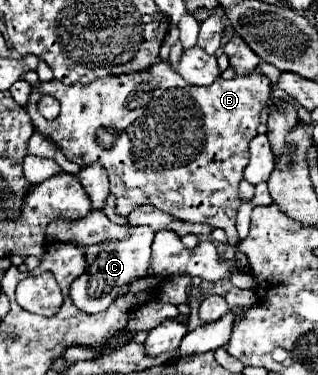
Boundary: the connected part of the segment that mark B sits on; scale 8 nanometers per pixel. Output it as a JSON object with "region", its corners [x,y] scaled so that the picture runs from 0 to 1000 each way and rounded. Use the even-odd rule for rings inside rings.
{"region":[[[506,163],[456,189],[318,205],[280,227],[198,227],[173,211],[148,221],[129,216],[97,237],[79,296],[91,301],[110,349],[167,376],[217,429],[248,440],[318,435],[330,445],[349,483],[349,515],[362,520],[362,563],[374,573],[406,573],[443,547],[481,547],[588,595],[695,605],[714,621],[720,653],[745,653],[739,573],[758,541],[745,499],[764,477],[764,451],[783,435],[783,376],[808,360],[821,296],[846,275],[852,216],[814,195],[745,200],[733,211],[682,205],[657,232],[613,232],[582,221],[525,163]],[[135,248],[167,253],[192,275],[192,301],[167,323],[148,323],[116,296],[116,269]]]}

